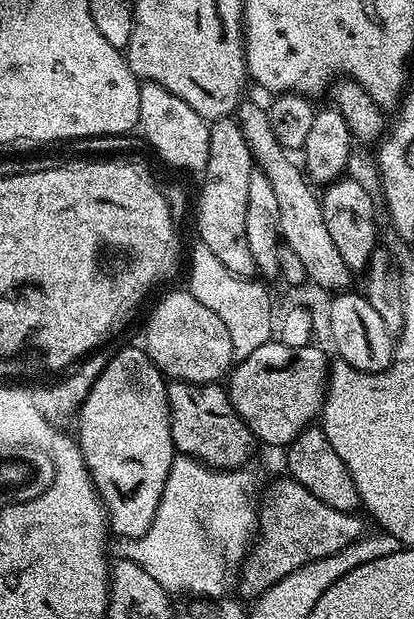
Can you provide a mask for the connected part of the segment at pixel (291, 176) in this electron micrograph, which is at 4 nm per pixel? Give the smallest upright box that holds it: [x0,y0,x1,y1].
[235,99,327,246]

